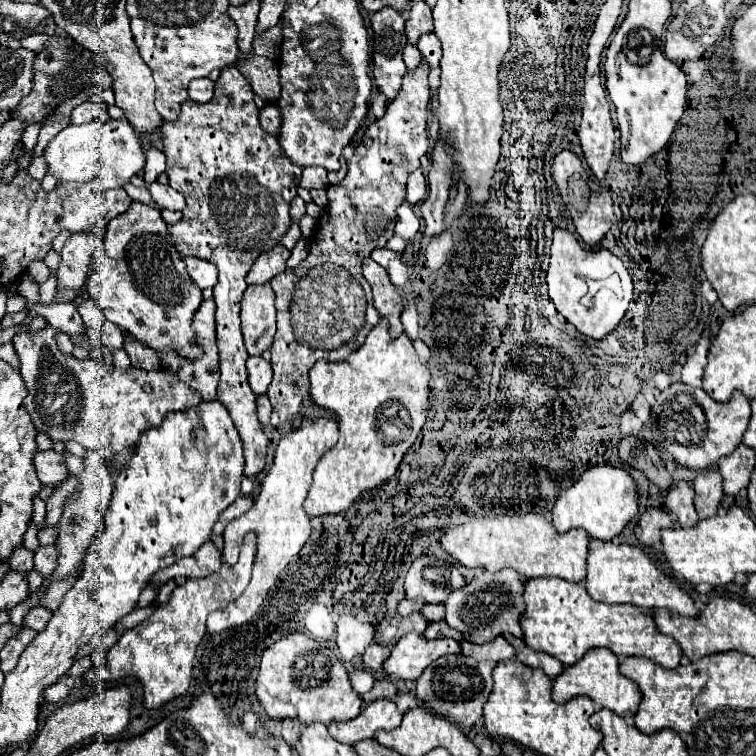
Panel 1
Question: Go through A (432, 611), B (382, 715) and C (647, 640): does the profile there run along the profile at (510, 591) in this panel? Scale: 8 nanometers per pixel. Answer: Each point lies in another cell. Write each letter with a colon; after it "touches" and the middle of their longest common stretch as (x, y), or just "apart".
A: touches (444, 611)
B: apart
C: touches (524, 609)

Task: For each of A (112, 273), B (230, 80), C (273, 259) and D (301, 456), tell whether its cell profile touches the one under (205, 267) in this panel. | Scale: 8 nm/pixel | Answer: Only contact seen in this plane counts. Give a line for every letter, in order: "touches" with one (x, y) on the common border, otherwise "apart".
A: touches (189, 275)
B: touches (207, 261)
C: apart
D: apart

